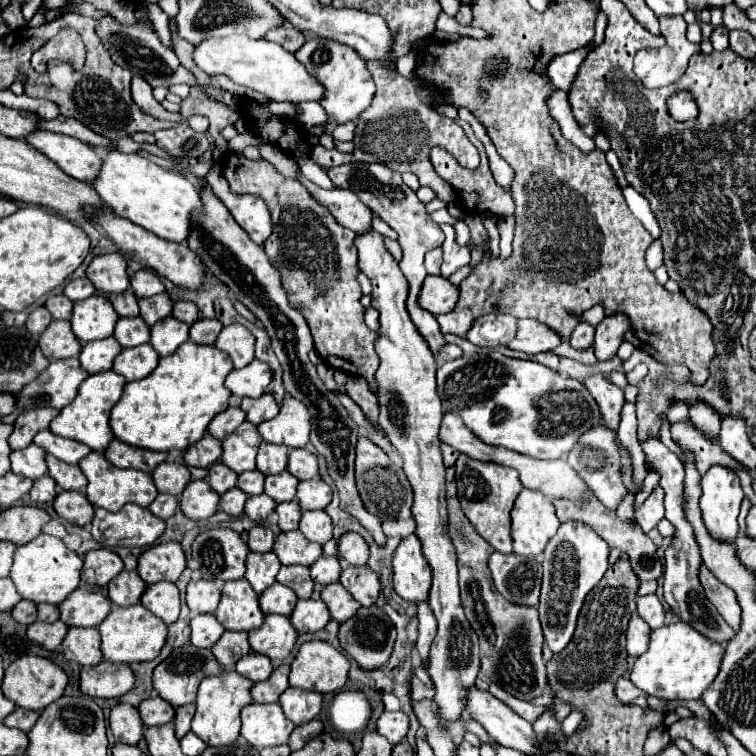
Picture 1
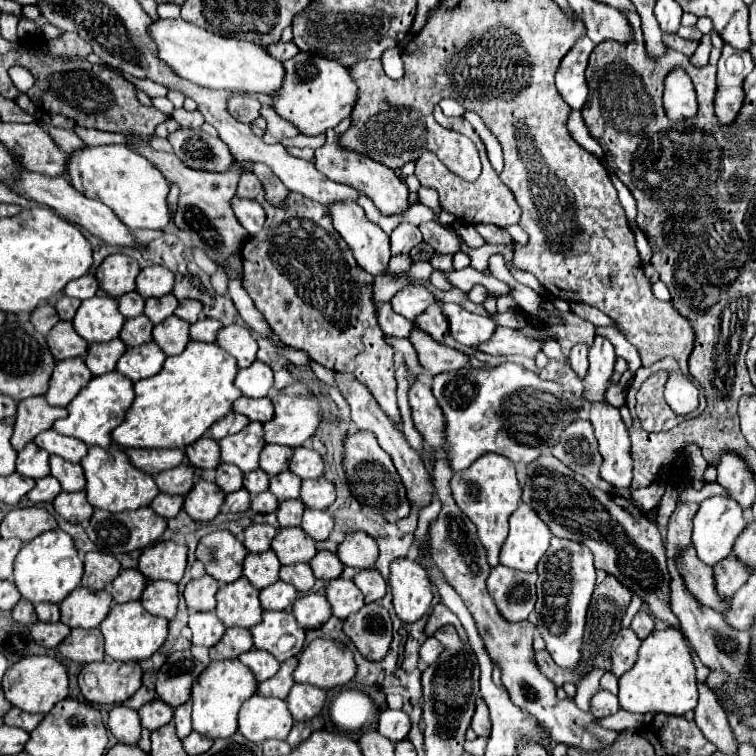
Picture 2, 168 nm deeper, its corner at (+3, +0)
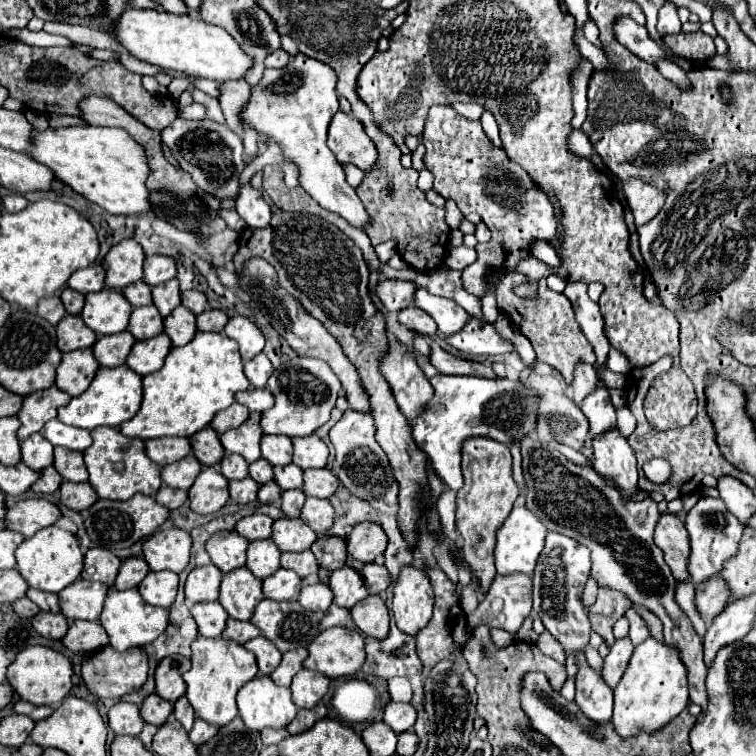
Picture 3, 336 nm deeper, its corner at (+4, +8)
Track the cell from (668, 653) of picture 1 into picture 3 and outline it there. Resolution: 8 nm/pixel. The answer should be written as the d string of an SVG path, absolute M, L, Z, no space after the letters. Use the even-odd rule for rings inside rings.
M649 637L635 647L629 667L613 693L613 725L621 737L631 737L641 729L651 733L663 727L689 705L687 669L683 667L683 661L679 661L679 651L675 651L675 647L669 647L665 641Z

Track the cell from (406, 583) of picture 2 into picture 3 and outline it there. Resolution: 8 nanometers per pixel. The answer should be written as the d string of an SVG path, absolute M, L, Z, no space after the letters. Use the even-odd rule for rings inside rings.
M411 565L403 567L393 589L393 615L397 627L409 635L417 635L427 625L433 611L433 589L427 573Z

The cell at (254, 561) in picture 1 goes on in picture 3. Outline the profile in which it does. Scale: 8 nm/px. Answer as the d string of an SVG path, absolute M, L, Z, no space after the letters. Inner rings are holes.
M273 539L253 541L247 549L247 569L253 571L255 577L265 579L279 569L279 555L281 551L273 543Z

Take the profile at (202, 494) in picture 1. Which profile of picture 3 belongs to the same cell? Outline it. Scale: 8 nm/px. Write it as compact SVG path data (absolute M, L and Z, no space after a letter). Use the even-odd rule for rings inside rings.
M211 467L203 469L197 475L195 483L187 493L189 493L189 507L201 515L217 513L229 499L227 479Z

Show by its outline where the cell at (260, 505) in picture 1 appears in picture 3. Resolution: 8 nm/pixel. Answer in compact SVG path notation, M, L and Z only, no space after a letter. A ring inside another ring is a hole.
M273 479L267 481L267 483L263 483L263 485L259 487L257 499L259 499L261 503L275 503L275 501L279 501L279 497L281 497L281 489L279 489L279 485L277 485Z

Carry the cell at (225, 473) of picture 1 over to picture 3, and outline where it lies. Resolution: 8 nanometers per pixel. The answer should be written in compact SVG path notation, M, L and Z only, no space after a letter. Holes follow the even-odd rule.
M225 455L221 461L221 473L231 479L243 479L249 475L247 461L241 455Z

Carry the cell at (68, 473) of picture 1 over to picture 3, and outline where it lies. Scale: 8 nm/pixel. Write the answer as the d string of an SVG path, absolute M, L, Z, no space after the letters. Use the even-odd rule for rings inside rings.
M55 447L55 463L53 467L65 481L87 481L87 469L83 463L83 453L69 451L63 447Z

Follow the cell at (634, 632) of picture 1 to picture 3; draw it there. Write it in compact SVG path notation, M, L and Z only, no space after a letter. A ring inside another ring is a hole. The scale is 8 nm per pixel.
M623 637L623 639L615 641L609 655L605 657L605 667L603 667L601 675L611 689L621 681L621 677L629 665L631 655L633 655L633 643L631 643L631 639Z

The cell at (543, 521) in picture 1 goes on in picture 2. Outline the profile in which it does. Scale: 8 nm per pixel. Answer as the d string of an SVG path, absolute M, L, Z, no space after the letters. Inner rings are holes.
M520 503L510 517L510 533L502 545L500 563L518 571L536 571L540 557L550 545L550 537L552 533L546 523L538 519L536 511L526 503Z

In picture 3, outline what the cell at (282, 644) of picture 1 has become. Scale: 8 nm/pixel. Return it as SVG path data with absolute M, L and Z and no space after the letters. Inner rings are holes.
M263 599L257 605L251 623L259 627L281 653L307 647L319 633L319 615L303 609L297 601Z

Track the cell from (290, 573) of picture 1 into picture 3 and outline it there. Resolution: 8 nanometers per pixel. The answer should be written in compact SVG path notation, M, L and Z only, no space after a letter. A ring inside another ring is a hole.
M311 551L281 553L281 567L283 569L293 569L301 579L305 579L307 575L315 575L317 569L319 569L317 559Z

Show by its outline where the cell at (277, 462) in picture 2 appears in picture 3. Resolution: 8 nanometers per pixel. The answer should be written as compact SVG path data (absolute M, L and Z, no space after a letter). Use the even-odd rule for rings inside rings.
M263 435L261 453L271 465L287 465L293 455L291 439L287 435Z

